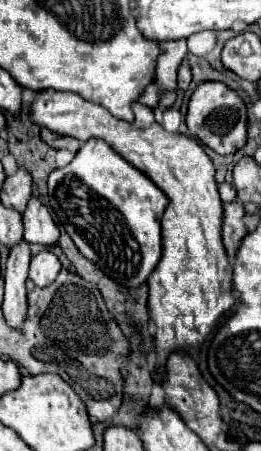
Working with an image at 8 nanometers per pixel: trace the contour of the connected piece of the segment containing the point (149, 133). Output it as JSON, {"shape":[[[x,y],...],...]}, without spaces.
{"shape":[[[37,92],[35,102],[31,104],[31,116],[39,120],[41,126],[61,132],[65,136],[73,136],[81,142],[87,142],[89,138],[101,138],[105,140],[115,152],[119,152],[129,164],[133,164],[137,170],[141,170],[161,192],[169,198],[169,204],[165,208],[163,220],[161,220],[161,236],[163,236],[163,252],[157,268],[149,276],[149,314],[157,326],[155,332],[155,350],[157,350],[157,372],[163,376],[163,366],[169,356],[169,352],[179,348],[191,348],[199,346],[217,326],[219,318],[231,310],[235,304],[235,298],[231,296],[231,264],[227,260],[223,242],[221,242],[221,220],[223,220],[223,202],[217,192],[215,182],[215,168],[211,158],[205,154],[205,150],[197,144],[197,140],[183,136],[179,132],[167,132],[163,126],[159,126],[153,118],[153,110],[143,104],[133,104],[135,122],[125,122],[115,116],[107,108],[101,108],[73,92]]]}

